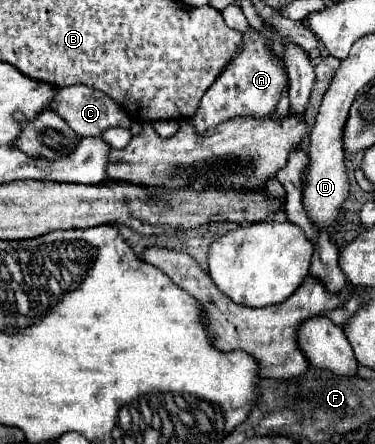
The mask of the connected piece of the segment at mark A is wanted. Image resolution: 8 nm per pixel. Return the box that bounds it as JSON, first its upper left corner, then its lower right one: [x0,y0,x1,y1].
[189,27,289,135]

